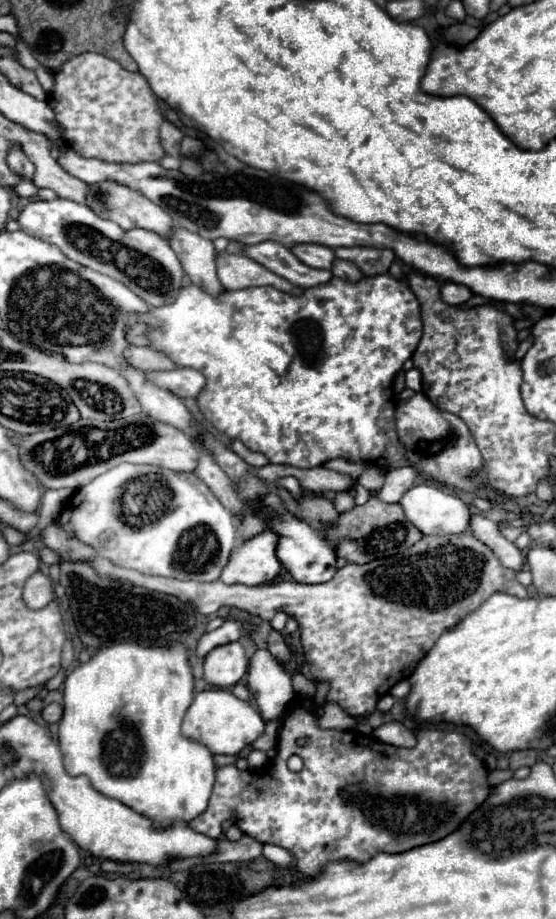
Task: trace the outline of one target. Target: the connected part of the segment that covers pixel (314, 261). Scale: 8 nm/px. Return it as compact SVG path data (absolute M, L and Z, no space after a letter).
M311 243L295 245L291 251L297 255L297 259L301 259L305 265L313 269L331 269L335 261L333 249L323 247L323 245L311 245Z

